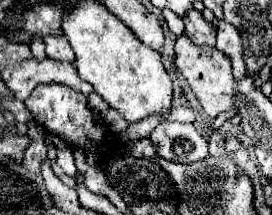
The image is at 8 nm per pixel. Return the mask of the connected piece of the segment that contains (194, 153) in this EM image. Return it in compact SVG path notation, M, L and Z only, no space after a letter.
M165 121L151 131L149 139L155 151L173 163L193 163L207 157L207 137L193 123Z

